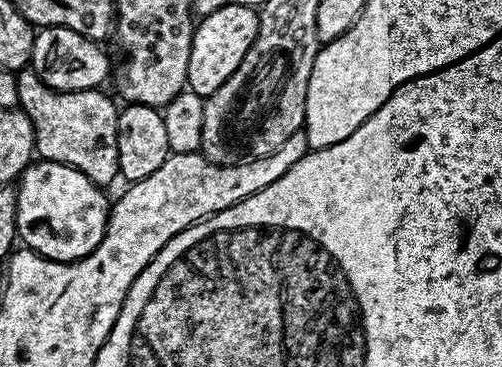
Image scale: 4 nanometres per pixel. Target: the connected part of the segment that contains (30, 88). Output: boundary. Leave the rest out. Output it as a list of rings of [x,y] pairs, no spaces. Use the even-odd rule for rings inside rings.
[[[30,66],[17,73],[19,107],[33,122],[38,159],[61,162],[81,170],[94,184],[108,186],[119,176],[117,122],[119,108],[99,88],[80,92],[54,92]]]

